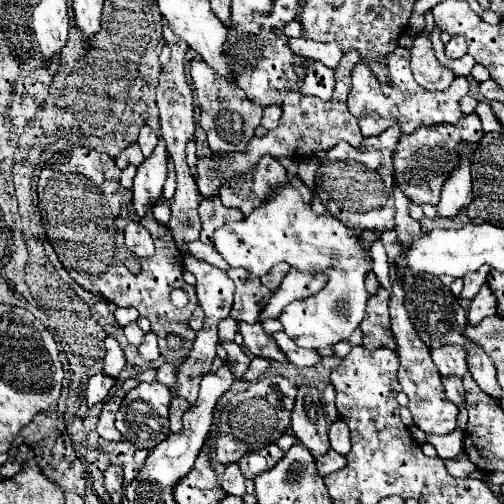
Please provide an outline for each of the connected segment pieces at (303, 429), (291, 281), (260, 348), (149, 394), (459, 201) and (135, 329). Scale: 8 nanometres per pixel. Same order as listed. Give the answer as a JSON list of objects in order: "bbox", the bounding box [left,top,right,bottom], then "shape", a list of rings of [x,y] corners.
[{"bbox":[291,386,329,460],"shape":[[[299,386],[295,408],[291,412],[291,430],[297,440],[313,454],[313,460],[329,452],[327,422],[321,408],[319,392],[311,386]]]},{"bbox":[259,268,325,322],"shape":[[[291,268],[291,272],[283,278],[277,292],[267,302],[267,308],[261,310],[259,320],[263,322],[267,318],[279,318],[279,314],[283,312],[283,308],[287,304],[291,304],[295,300],[309,298],[311,294],[319,292],[323,288],[323,284],[325,284],[323,276],[307,276],[307,274],[295,272],[295,268]]]},{"bbox":[239,322,287,362],"shape":[[[255,322],[255,324],[239,324],[239,332],[243,334],[245,344],[249,346],[249,352],[253,356],[261,356],[261,358],[277,360],[277,362],[287,362],[287,356],[281,352],[281,348],[273,340],[273,336],[263,332],[259,322]]]},{"bbox":[117,382,173,450],"shape":[[[141,382],[137,388],[127,392],[127,396],[121,402],[121,408],[117,410],[117,430],[125,440],[135,444],[137,448],[151,450],[155,444],[165,440],[169,436],[169,402],[173,398],[173,392],[159,384],[159,382]]]},{"bbox":[437,144,473,218],"shape":[[[463,144],[463,148],[461,148],[461,164],[447,178],[447,182],[443,186],[443,192],[441,192],[441,200],[437,204],[437,212],[439,212],[441,218],[455,218],[473,200],[469,166],[471,166],[471,154],[467,152],[467,144]]]},{"bbox":[123,322,143,346],"shape":[[[137,322],[127,324],[127,326],[123,328],[123,332],[125,332],[129,344],[133,344],[133,346],[139,346],[139,344],[141,344],[141,340],[143,340],[143,332],[141,332],[141,328],[137,326]]]}]

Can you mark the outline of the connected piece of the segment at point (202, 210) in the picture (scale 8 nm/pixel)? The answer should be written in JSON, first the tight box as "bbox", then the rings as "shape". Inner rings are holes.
{"bbox":[199,196,243,244],"shape":[[[219,196],[203,198],[201,204],[199,204],[199,216],[201,216],[201,224],[203,224],[199,240],[205,242],[205,244],[211,244],[211,236],[213,236],[215,228],[243,218],[243,214],[237,208],[225,208],[221,204]]]}

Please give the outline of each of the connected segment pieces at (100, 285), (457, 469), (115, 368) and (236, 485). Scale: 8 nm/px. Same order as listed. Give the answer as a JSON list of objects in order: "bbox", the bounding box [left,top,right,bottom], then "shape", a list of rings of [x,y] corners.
[{"bbox":[67,264,141,312],"shape":[[[111,264],[103,276],[87,276],[87,272],[79,272],[79,268],[67,268],[73,280],[79,280],[79,286],[85,290],[103,296],[117,306],[135,304],[139,312],[141,304],[141,276],[131,274],[125,264]]]},{"bbox":[445,452,475,478],"shape":[[[461,452],[459,456],[455,456],[451,460],[445,460],[445,466],[451,472],[451,476],[455,476],[455,478],[467,478],[475,470],[475,466],[469,462],[465,452]]]},{"bbox":[103,336,125,378],"shape":[[[113,336],[105,338],[105,350],[107,350],[105,360],[103,360],[105,362],[105,374],[117,378],[121,374],[121,370],[125,368],[125,354]]]},{"bbox":[221,464,245,496],"shape":[[[237,464],[227,466],[227,470],[223,474],[223,480],[221,480],[221,486],[227,494],[233,494],[233,496],[243,496],[245,494],[245,478],[239,472]]]}]

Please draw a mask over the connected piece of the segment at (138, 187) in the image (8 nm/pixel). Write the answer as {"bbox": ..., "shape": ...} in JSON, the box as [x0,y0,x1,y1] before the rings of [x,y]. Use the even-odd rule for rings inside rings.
{"bbox":[133,140,167,216],"shape":[[[159,140],[155,152],[145,160],[145,164],[137,168],[133,184],[133,208],[137,216],[145,216],[149,206],[159,200],[165,178],[167,178],[167,148],[163,140]]]}

